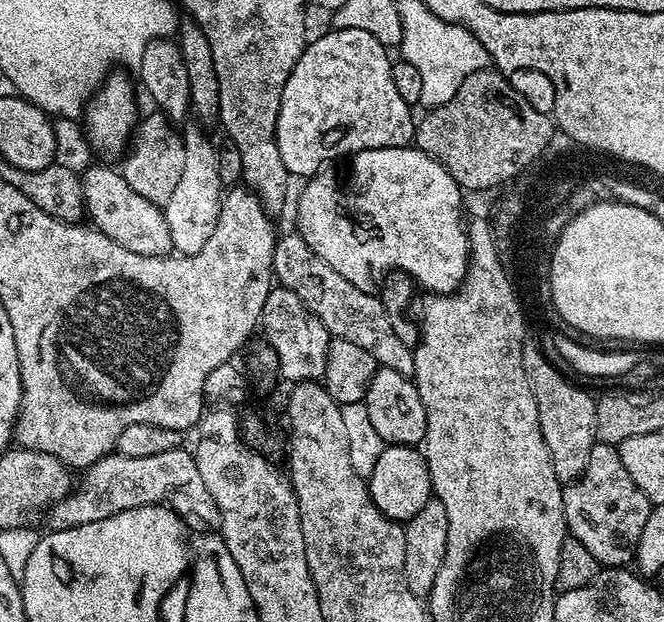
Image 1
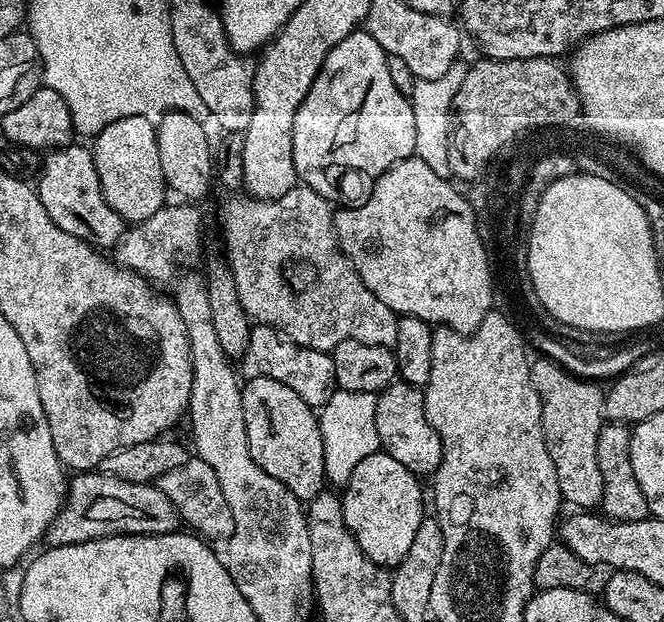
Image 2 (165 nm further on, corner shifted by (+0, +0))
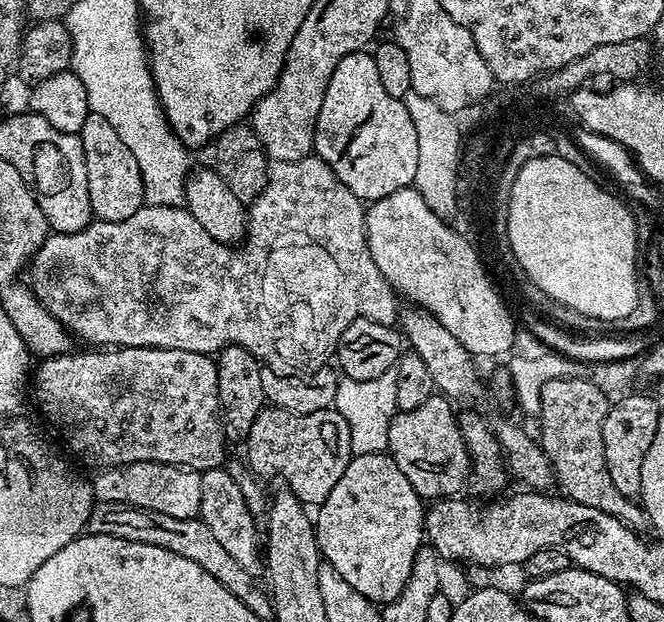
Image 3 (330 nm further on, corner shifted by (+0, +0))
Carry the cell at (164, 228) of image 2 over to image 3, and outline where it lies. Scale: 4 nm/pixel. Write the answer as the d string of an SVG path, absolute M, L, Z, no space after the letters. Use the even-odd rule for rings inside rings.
M313 154L295 160L282 162L274 160L269 163L266 186L262 194L253 200L246 212L246 235L239 246L220 244L210 238L198 226L198 222L188 213L187 207L170 204L148 204L139 208L130 218L122 218L122 222L106 222L96 220L87 224L77 232L58 232L49 234L44 243L36 249L30 260L32 280L30 287L40 299L40 305L67 327L69 333L77 341L85 340L88 346L115 346L116 348L169 348L170 350L190 350L215 354L228 344L237 344L250 354L254 354L261 365L267 366L279 376L295 377L297 374L311 374L325 367L333 359L336 343L342 338L346 326L355 320L373 320L379 324L395 325L398 320L398 293L382 278L382 270L374 266L374 258L370 258L370 246L366 242L366 226L364 225L365 205L326 166L326 162Z

